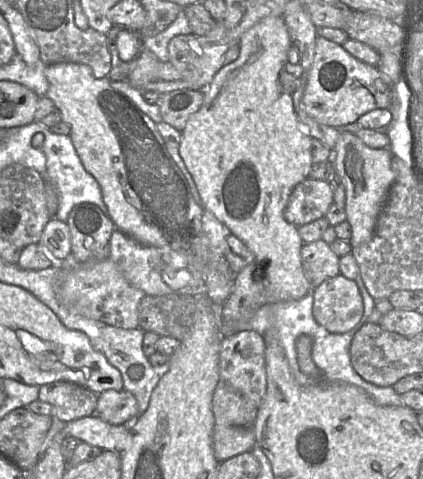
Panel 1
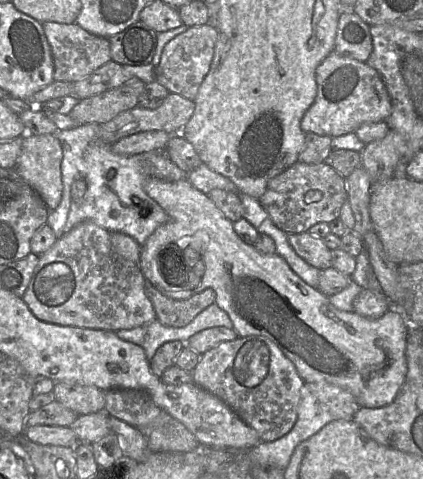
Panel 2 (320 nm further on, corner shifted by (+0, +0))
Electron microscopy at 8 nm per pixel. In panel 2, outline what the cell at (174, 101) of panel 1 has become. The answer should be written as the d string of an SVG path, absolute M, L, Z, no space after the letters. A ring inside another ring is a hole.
M146 131L125 137L113 145L111 149L118 155L132 156L152 151L163 151L172 134L165 131Z

